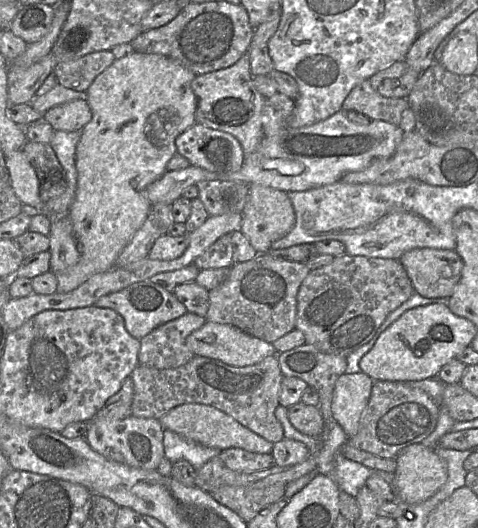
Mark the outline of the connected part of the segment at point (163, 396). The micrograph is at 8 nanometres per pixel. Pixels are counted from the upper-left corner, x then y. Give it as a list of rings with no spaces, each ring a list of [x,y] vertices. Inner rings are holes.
[[[277,354],[254,365],[235,367],[220,360],[195,355],[186,364],[157,369],[138,364],[132,374],[134,393],[131,412],[135,417],[160,419],[172,408],[198,403],[212,406],[262,438],[275,444],[284,438],[283,426],[275,416],[283,374]]]

